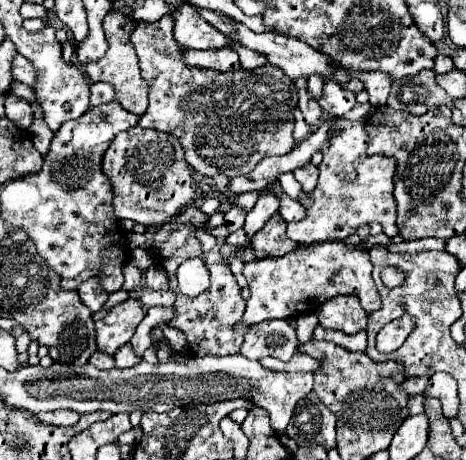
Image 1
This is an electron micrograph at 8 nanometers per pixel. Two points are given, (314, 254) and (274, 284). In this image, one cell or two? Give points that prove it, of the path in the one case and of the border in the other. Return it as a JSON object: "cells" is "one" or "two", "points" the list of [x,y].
{"cells":"one","points":[[302,269],[290,282]]}

